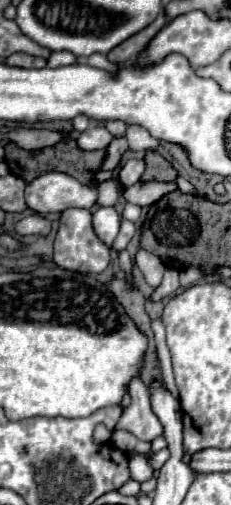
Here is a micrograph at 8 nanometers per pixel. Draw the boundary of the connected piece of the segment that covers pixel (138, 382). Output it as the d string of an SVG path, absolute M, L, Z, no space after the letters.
M140 377L132 379L130 383L130 405L122 411L122 417L116 423L116 429L124 429L132 433L140 441L152 443L156 437L162 435L162 423L152 411L150 393Z

